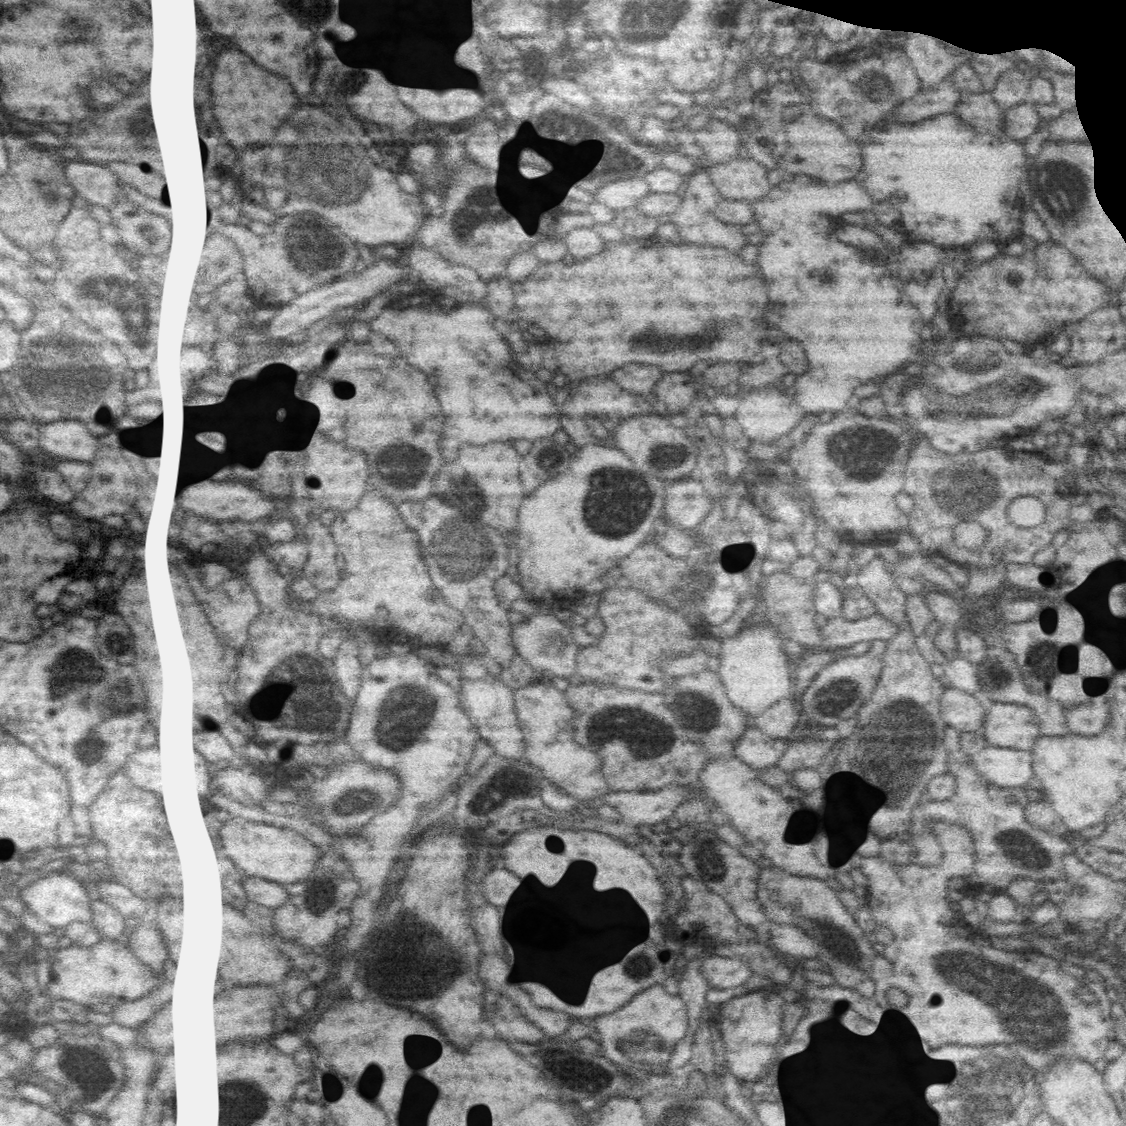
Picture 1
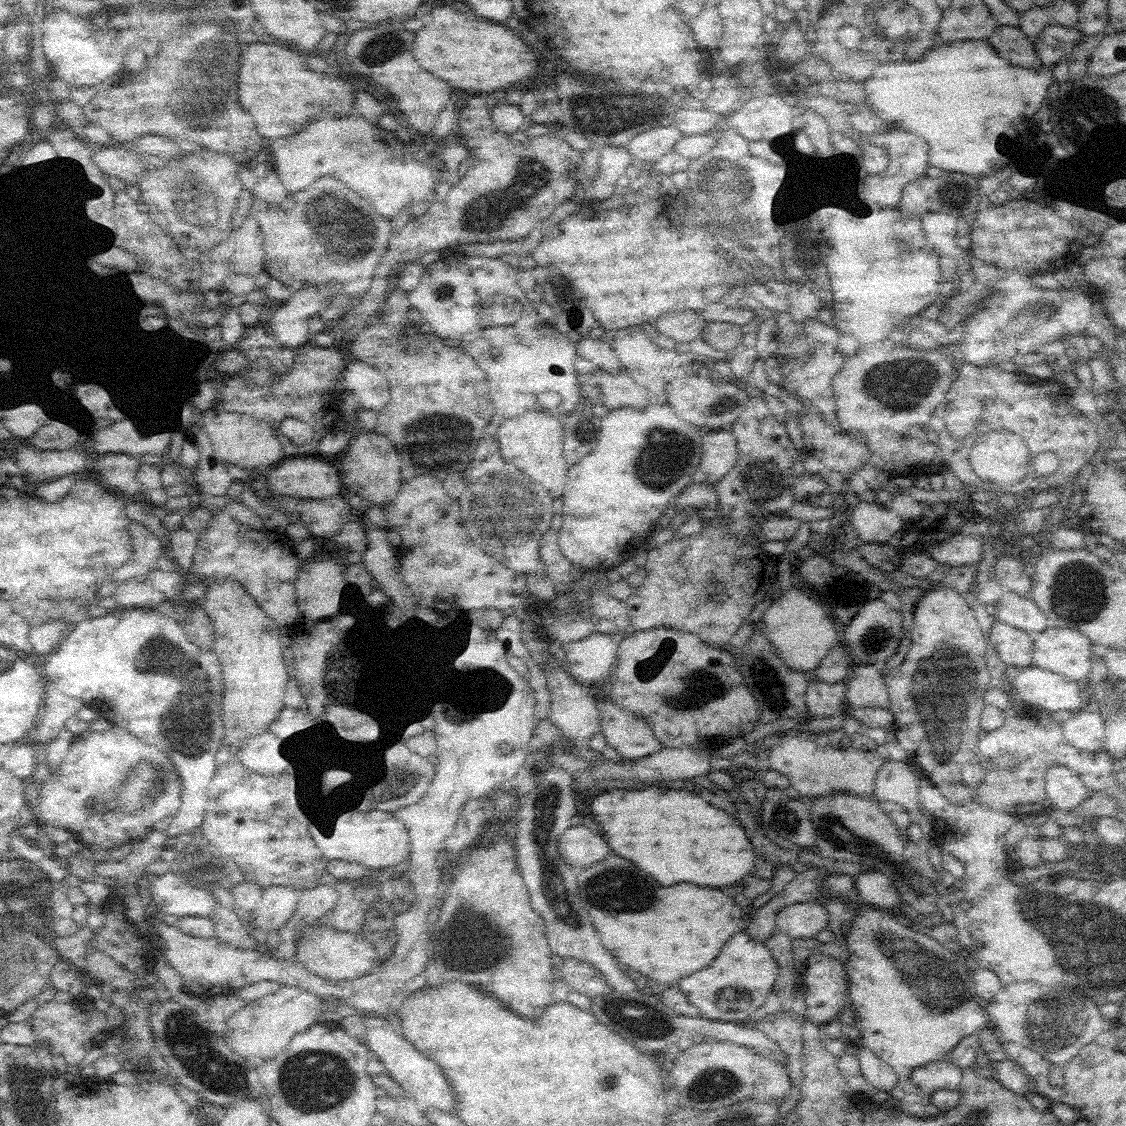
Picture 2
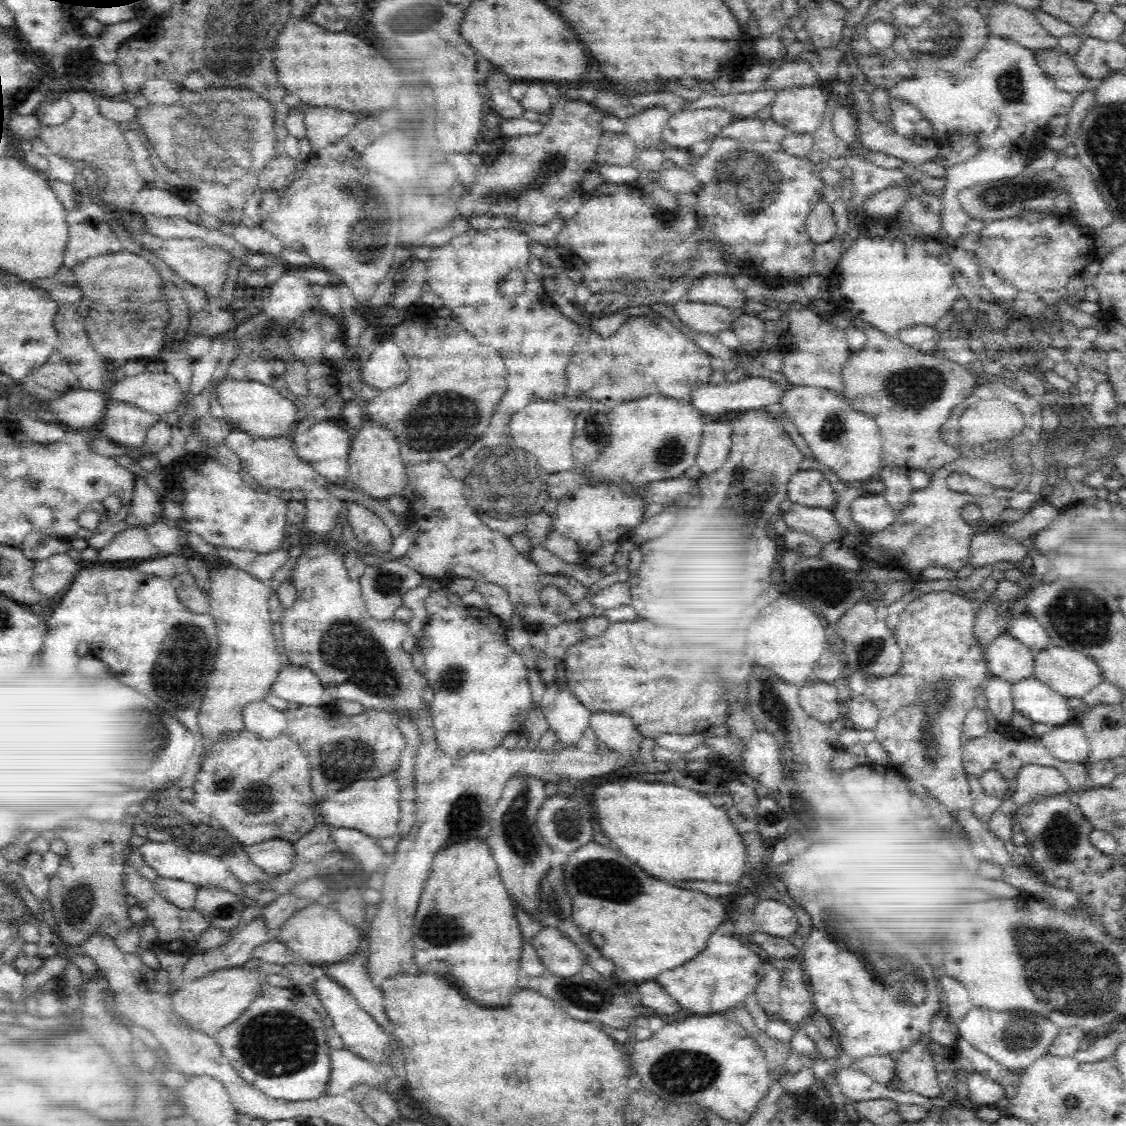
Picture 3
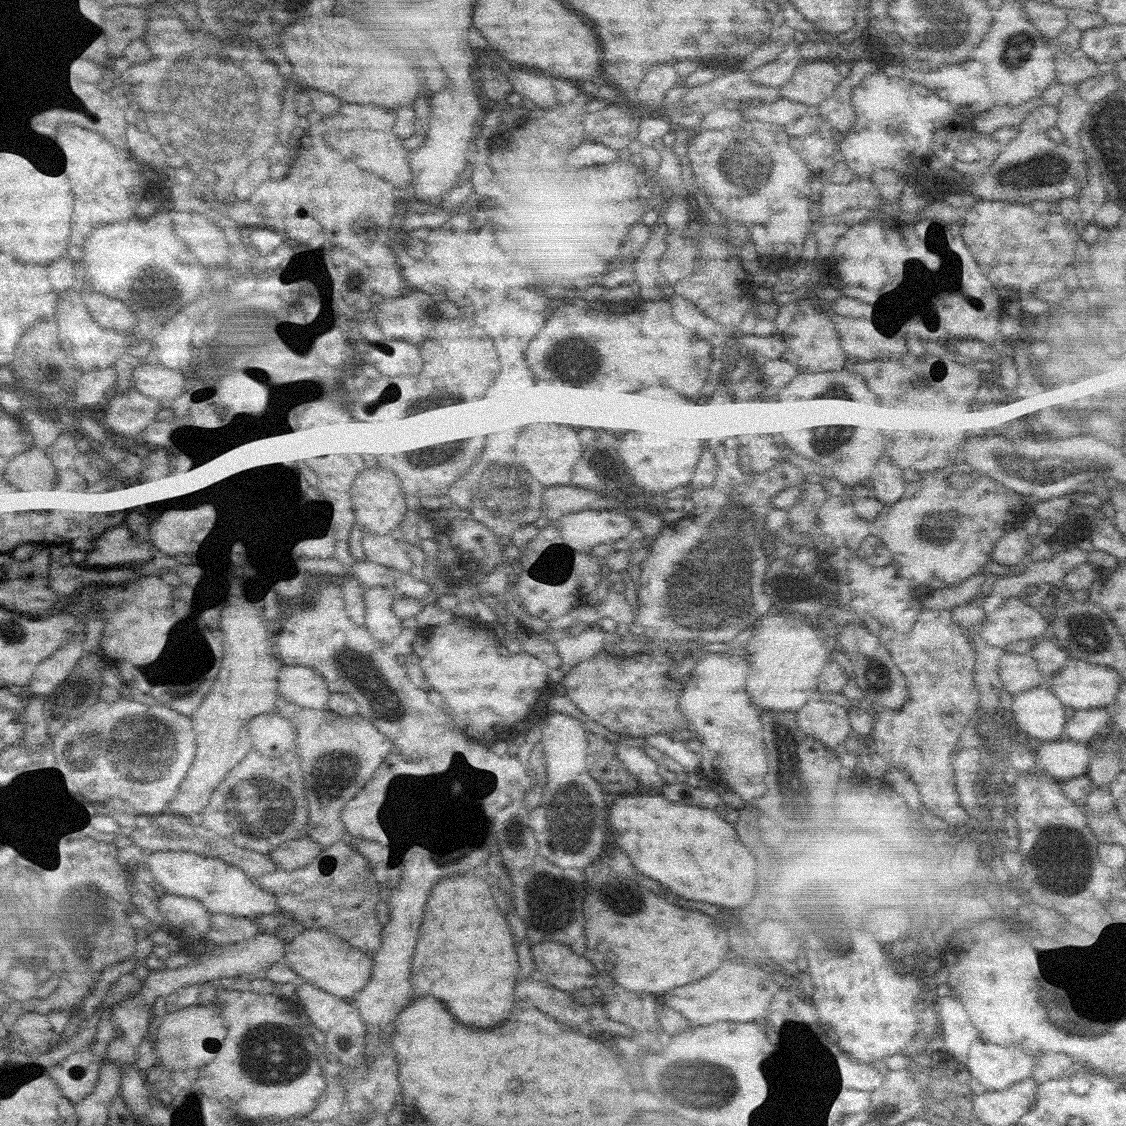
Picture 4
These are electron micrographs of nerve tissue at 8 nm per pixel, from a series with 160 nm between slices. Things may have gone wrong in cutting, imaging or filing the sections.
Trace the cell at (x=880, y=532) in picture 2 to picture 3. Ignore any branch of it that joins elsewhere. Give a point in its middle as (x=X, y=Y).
(x=873, y=513)

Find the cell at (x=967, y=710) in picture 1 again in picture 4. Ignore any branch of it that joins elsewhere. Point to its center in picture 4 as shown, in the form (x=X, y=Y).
(x=1018, y=674)

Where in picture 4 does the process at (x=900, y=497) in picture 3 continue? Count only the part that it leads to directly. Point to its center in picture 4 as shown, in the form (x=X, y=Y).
(x=887, y=483)

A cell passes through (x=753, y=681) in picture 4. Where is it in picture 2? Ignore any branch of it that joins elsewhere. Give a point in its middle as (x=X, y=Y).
(x=796, y=623)

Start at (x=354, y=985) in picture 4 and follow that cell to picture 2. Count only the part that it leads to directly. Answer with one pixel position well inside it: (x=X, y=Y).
(x=338, y=956)

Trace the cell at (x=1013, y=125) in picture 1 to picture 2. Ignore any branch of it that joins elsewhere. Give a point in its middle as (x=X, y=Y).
(x=1051, y=46)

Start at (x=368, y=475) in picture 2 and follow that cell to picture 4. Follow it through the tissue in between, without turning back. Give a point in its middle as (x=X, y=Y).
(x=380, y=506)

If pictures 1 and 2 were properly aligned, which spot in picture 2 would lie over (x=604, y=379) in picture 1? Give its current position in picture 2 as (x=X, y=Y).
(x=636, y=332)

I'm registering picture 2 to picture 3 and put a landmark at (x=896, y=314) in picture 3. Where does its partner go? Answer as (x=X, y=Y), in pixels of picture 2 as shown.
(x=882, y=312)

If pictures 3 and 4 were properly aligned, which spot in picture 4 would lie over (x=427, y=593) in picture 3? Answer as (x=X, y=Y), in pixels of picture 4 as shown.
(x=428, y=601)

